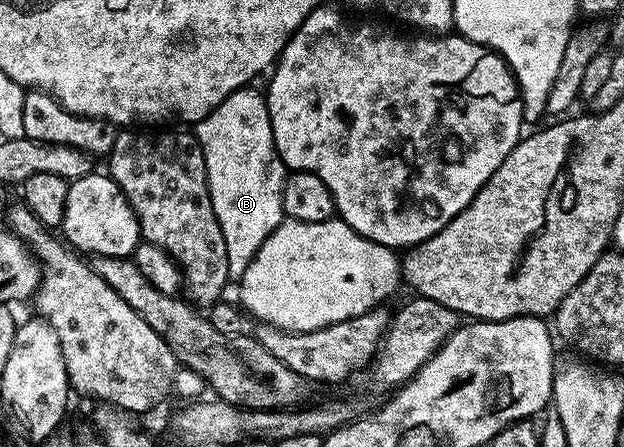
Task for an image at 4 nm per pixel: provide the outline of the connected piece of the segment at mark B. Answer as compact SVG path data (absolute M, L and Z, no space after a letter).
M248 85L229 93L209 117L194 124L193 134L198 139L207 170L207 188L213 201L213 213L217 213L217 221L221 225L221 237L225 237L225 253L229 253L229 273L231 279L242 279L245 269L273 229L283 222L283 194L289 168L283 164L277 153L277 145L273 141L273 125L269 121L267 97L262 90L254 91L254 86Z

